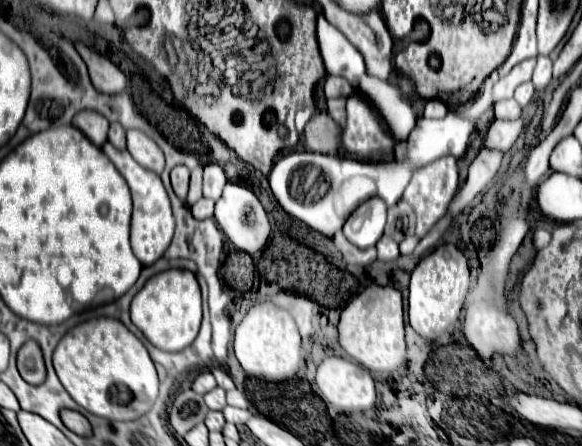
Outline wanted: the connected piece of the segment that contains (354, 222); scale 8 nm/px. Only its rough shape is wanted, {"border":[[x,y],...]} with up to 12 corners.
{"border":[[368,199],[344,223],[360,249],[376,245],[386,203]]}

